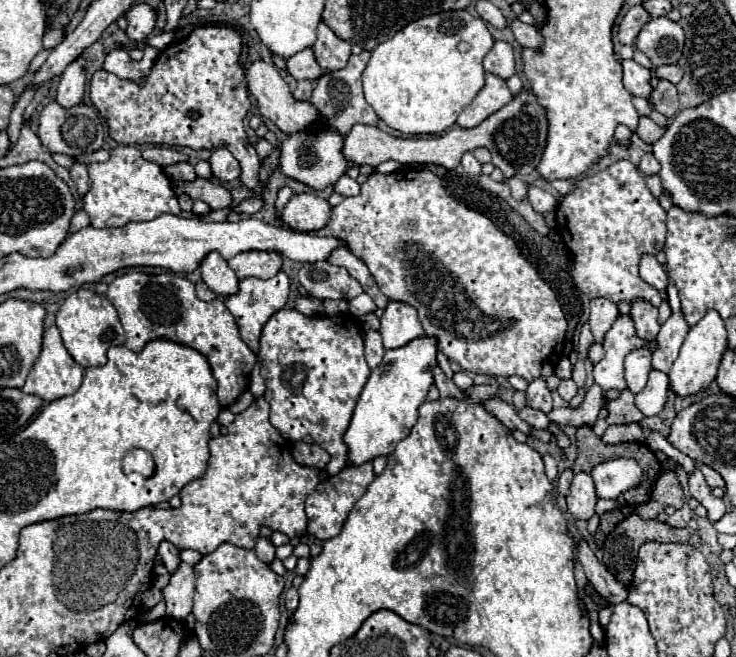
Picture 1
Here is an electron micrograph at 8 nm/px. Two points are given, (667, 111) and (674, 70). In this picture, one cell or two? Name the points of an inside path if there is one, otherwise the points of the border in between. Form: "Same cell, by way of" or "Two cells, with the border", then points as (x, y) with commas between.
Two cells, with the border (659, 80), (667, 79), (668, 81), (671, 81), (672, 83), (676, 84)

